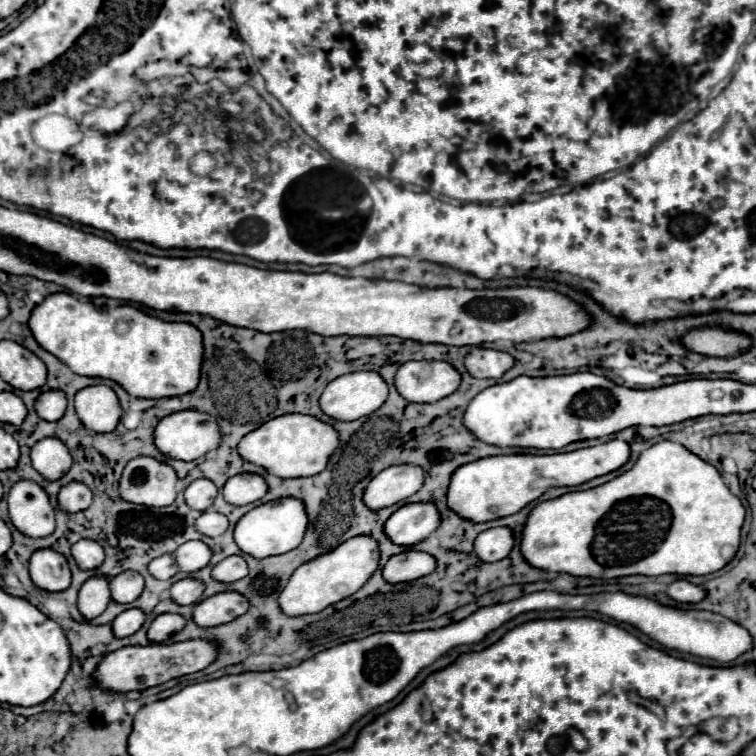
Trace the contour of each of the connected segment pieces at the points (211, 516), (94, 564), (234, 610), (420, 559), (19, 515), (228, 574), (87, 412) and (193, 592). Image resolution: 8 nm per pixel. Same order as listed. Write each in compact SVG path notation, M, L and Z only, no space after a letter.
M206 510L196 518L194 526L200 534L214 538L214 536L224 534L224 530L228 528L228 518L224 514L218 514L216 510Z
M78 540L72 546L72 558L82 570L96 570L104 562L104 550L94 540Z
M220 592L220 594L214 594L214 596L198 602L194 606L192 620L200 628L212 628L212 626L232 622L234 618L242 616L246 610L248 610L248 602L246 602L246 598L242 598L242 594Z
M406 550L402 554L392 556L382 568L382 578L388 584L396 584L398 580L416 580L430 572L434 572L436 560L426 552Z
M20 480L8 494L10 520L24 536L44 538L54 532L54 508L46 492L30 480Z
M228 556L212 568L212 578L224 584L236 582L248 574L248 566L242 556Z
M104 384L78 390L74 396L74 408L80 422L94 432L112 432L122 414L114 390Z
M180 580L176 584L172 584L170 588L170 600L174 600L176 604L184 606L184 604L196 604L196 600L200 598L200 594L204 592L204 584L200 580Z

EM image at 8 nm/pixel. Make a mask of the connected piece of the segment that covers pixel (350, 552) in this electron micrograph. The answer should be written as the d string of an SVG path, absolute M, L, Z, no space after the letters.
M358 536L350 538L330 554L316 558L314 562L302 564L288 580L284 590L278 596L278 606L286 616L304 616L316 614L348 596L352 596L358 588L362 588L370 574L378 568L378 544L372 538Z

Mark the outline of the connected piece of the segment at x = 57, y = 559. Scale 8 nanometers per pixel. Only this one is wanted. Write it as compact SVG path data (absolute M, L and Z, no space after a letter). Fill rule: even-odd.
M36 550L30 558L30 578L46 592L62 592L70 586L70 568L62 554L54 550Z

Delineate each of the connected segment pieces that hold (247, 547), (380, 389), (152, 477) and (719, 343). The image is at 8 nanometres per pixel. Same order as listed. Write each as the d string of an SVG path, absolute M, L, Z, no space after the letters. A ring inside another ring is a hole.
M280 498L278 502L266 502L246 512L234 528L234 542L244 554L250 554L254 558L278 556L300 546L306 526L308 526L308 518L302 502L298 502L296 498Z
M350 372L332 380L320 396L320 408L334 420L358 420L376 412L388 398L388 386L380 374Z
M138 456L126 464L118 492L126 502L164 508L174 502L176 486L178 476L168 464L162 464L156 458Z
M700 328L692 330L682 338L682 344L690 346L690 350L698 350L698 354L710 356L736 356L750 348L750 336L722 330L722 328Z

